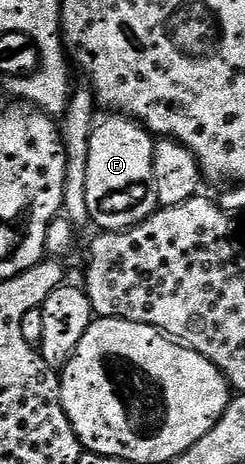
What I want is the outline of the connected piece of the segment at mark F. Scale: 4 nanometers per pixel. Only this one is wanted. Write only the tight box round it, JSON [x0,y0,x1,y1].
[85,114,160,232]

